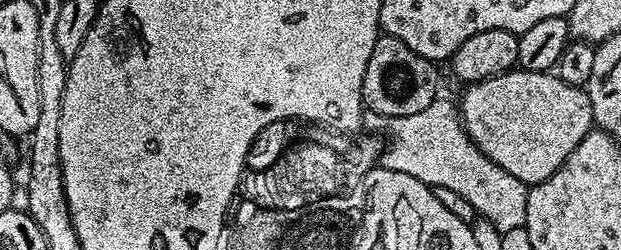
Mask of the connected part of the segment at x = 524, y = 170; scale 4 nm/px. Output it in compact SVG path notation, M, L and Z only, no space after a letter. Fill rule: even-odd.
M513 68L506 73L476 81L465 86L460 100L462 126L478 142L488 156L504 167L526 186L539 185L552 175L576 151L576 147L595 128L592 103L585 88L570 86L553 72L537 73L527 69Z

